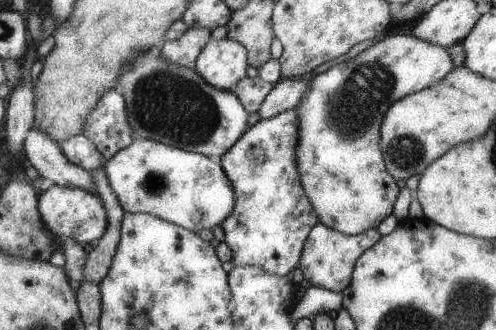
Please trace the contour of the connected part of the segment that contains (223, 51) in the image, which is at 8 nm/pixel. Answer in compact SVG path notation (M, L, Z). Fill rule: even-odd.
M210 38L198 54L193 70L214 88L230 90L244 78L248 68L246 52L242 44L230 38Z

